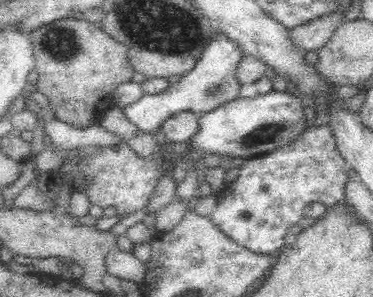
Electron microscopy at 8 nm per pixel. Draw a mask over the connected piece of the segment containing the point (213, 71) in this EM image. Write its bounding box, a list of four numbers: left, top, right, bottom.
[126,34,243,134]

